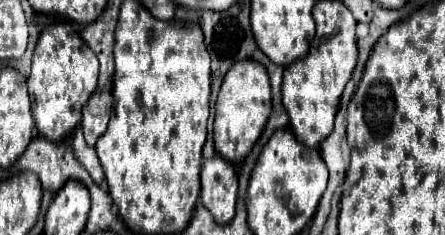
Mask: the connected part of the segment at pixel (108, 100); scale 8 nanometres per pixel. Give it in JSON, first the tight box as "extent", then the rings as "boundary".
{"extent":[81,89,113,147],"boundary":[[[97,89],[91,99],[83,105],[83,121],[81,129],[89,147],[95,147],[97,139],[105,133],[107,121],[113,109],[113,95],[109,91]]]}

